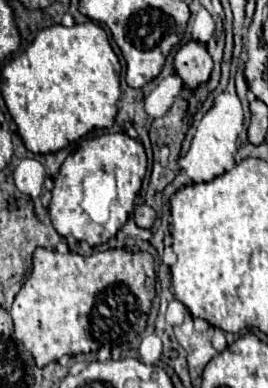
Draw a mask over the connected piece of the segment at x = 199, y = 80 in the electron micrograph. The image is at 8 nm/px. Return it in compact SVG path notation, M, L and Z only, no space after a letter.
M190 40L178 48L174 56L174 68L184 80L184 86L196 90L200 84L204 84L210 78L212 56L202 42Z

